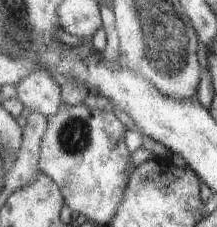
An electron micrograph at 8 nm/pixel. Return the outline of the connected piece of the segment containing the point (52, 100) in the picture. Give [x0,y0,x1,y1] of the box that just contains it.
[18,68,63,117]

